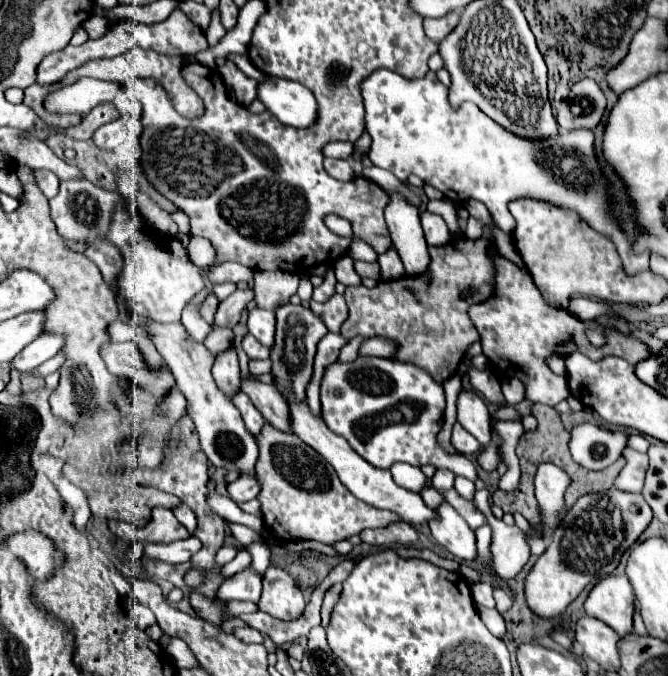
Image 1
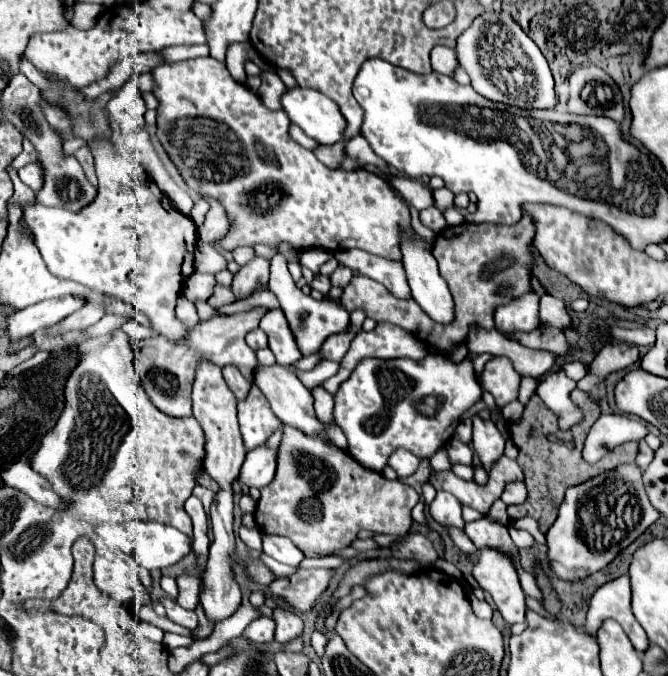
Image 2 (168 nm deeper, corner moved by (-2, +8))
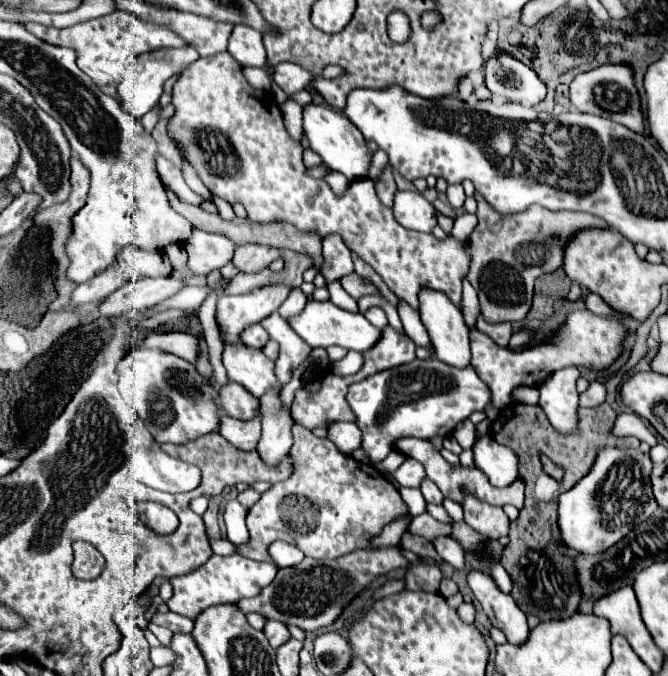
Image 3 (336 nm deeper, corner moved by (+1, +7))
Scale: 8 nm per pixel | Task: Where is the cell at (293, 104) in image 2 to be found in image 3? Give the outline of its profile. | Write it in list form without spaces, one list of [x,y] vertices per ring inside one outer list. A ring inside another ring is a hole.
[[[308,103],[302,109],[302,121],[304,121],[304,135],[310,147],[322,157],[322,161],[330,169],[344,173],[350,181],[366,177],[368,163],[370,163],[368,147],[366,147],[364,137],[360,137],[360,131],[356,129],[356,125],[352,125],[352,121],[348,121],[346,115],[330,109],[328,105]]]

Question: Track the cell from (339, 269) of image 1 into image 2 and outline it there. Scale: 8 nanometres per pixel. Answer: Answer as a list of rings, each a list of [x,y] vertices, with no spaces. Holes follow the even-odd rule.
[[[339,266],[339,268],[329,276],[329,280],[331,280],[331,284],[333,284],[335,288],[345,288],[345,286],[351,282],[351,278],[353,278],[353,272],[351,272],[349,268],[345,268],[345,266]]]

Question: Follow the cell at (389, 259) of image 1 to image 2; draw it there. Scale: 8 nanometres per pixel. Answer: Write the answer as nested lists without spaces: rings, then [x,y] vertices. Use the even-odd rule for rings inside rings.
[[[339,250],[335,252],[335,258],[339,260],[339,264],[351,270],[359,270],[359,274],[381,282],[383,286],[387,286],[389,292],[393,292],[393,296],[411,298],[411,290],[409,290],[401,262],[373,256],[363,250]]]

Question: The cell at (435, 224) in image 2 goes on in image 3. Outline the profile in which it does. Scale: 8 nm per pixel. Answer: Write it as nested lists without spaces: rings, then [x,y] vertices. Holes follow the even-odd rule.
[[[396,191],[394,217],[400,225],[422,233],[432,233],[436,227],[436,209],[420,193]]]

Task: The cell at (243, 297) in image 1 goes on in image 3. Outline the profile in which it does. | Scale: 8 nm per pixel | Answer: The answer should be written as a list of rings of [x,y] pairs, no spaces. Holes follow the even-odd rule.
[[[242,245],[236,247],[232,263],[240,269],[240,273],[258,273],[262,269],[268,269],[268,265],[278,257],[278,249],[266,245]]]

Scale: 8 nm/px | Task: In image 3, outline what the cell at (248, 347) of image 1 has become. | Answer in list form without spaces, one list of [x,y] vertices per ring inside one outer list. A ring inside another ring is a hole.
[[[250,325],[242,335],[240,335],[240,341],[246,345],[246,347],[254,347],[254,349],[262,349],[266,343],[268,343],[268,333],[262,329],[262,325]]]

